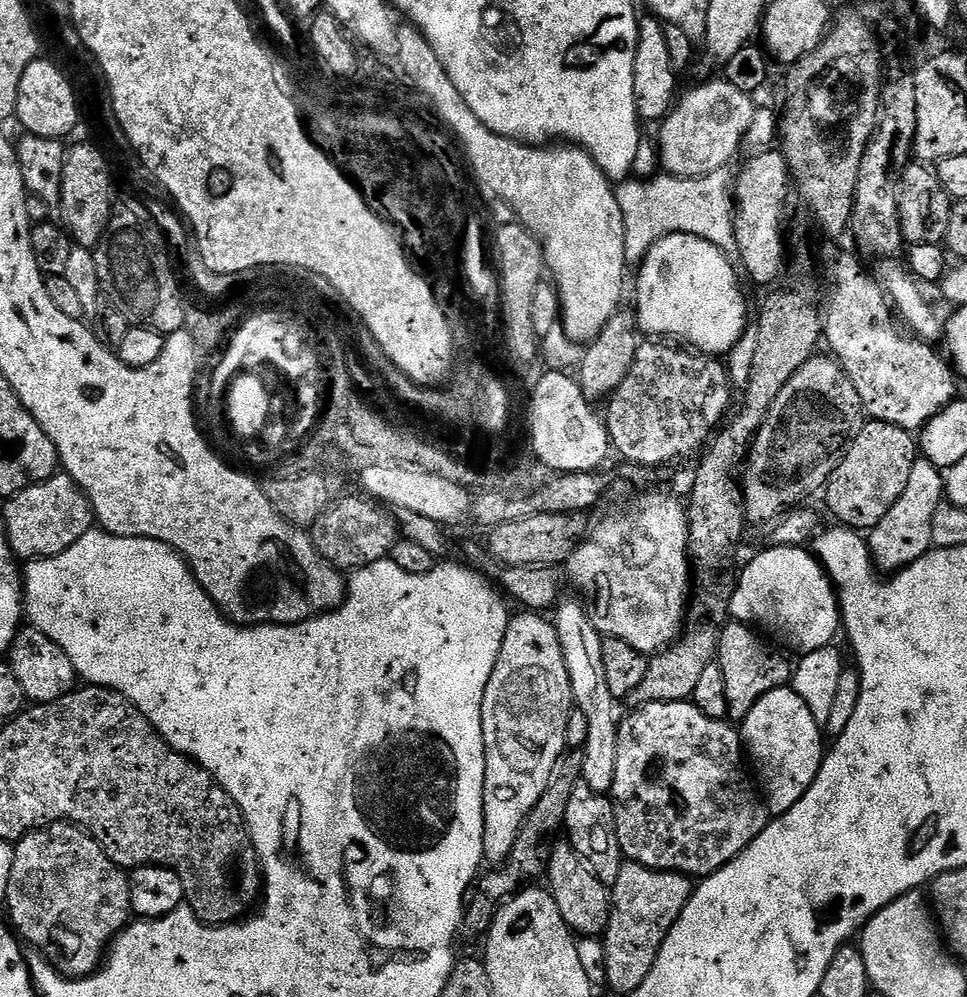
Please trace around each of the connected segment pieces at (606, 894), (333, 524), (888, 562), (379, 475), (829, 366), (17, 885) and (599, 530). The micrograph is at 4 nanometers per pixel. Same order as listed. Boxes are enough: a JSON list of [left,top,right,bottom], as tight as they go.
[[546,843,612,938],[310,496,398,574],[866,458,945,574],[359,465,465,526],[742,355,866,525],[6,824,132,978],[567,490,690,654]]

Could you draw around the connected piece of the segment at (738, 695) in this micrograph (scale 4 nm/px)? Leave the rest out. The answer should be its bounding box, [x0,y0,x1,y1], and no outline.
[718,622,793,722]

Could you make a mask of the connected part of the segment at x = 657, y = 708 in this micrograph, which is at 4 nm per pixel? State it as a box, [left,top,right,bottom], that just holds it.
[610,700,770,878]

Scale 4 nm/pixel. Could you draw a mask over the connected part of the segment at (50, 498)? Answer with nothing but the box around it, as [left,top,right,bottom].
[2,474,94,562]

